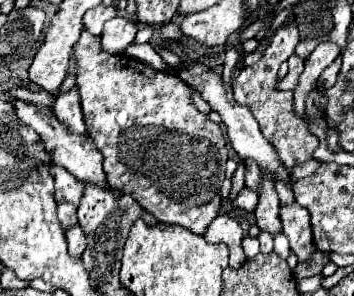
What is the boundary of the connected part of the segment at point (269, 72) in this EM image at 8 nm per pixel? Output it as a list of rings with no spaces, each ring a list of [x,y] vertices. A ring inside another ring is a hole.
[[[295,22],[279,28],[273,34],[269,46],[265,48],[263,58],[255,66],[243,68],[241,74],[235,78],[235,84],[233,84],[235,100],[239,104],[245,104],[255,114],[255,118],[257,118],[257,122],[261,126],[263,136],[267,138],[267,142],[273,144],[273,148],[277,150],[279,160],[289,170],[295,164],[311,160],[311,154],[313,154],[313,150],[319,144],[319,140],[309,132],[307,120],[295,116],[295,112],[293,112],[293,92],[279,92],[279,90],[275,90],[275,86],[277,86],[277,70],[295,52],[295,46],[299,44],[299,40],[301,40],[301,36],[299,36],[299,28],[297,28]]]

